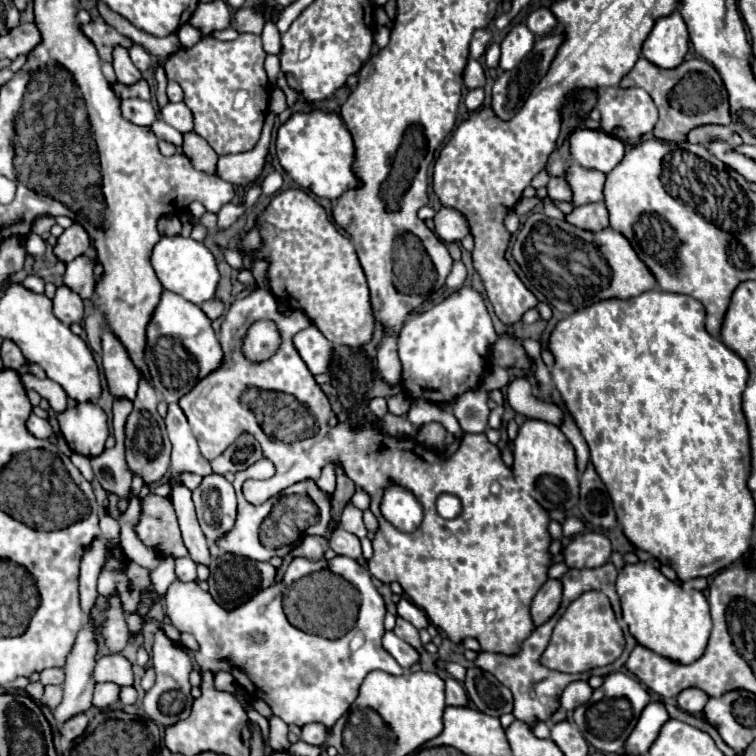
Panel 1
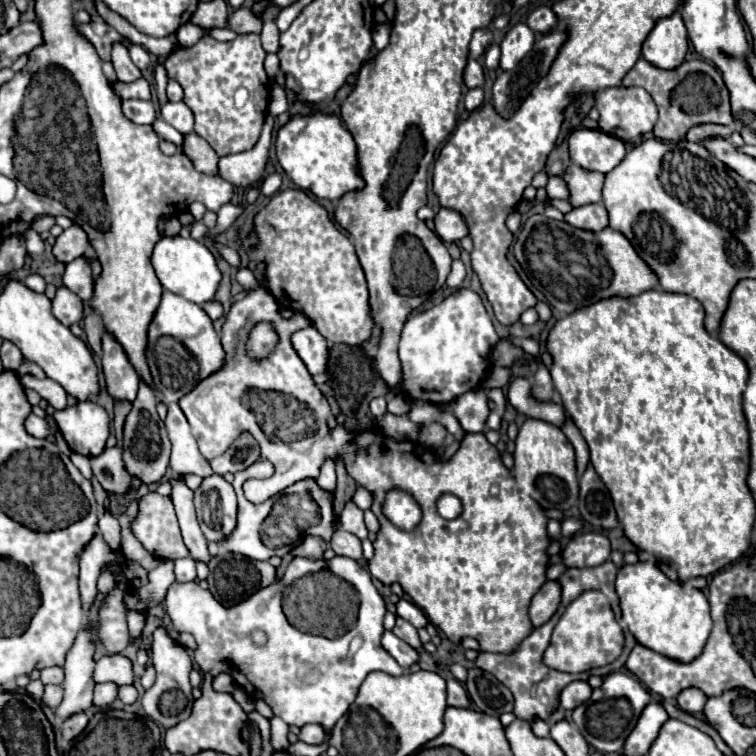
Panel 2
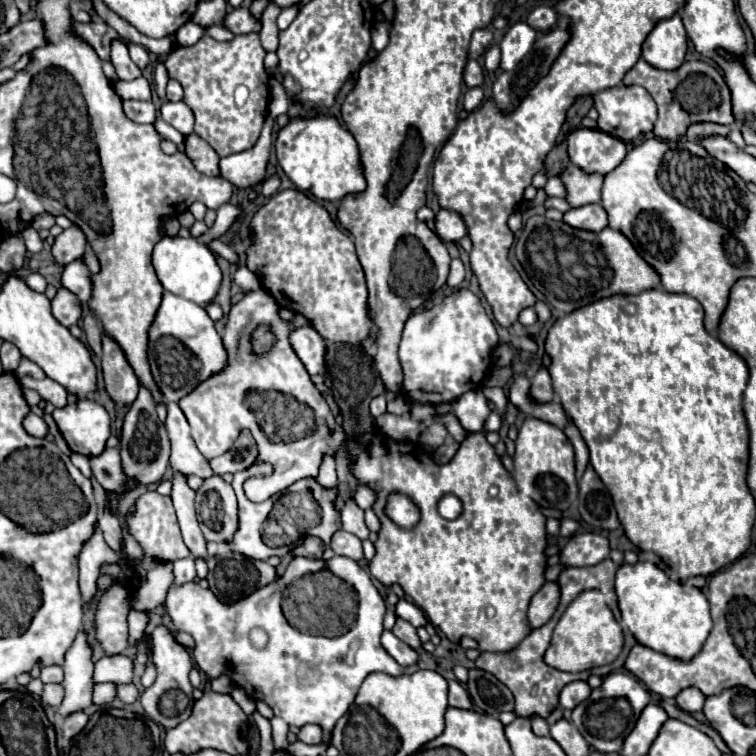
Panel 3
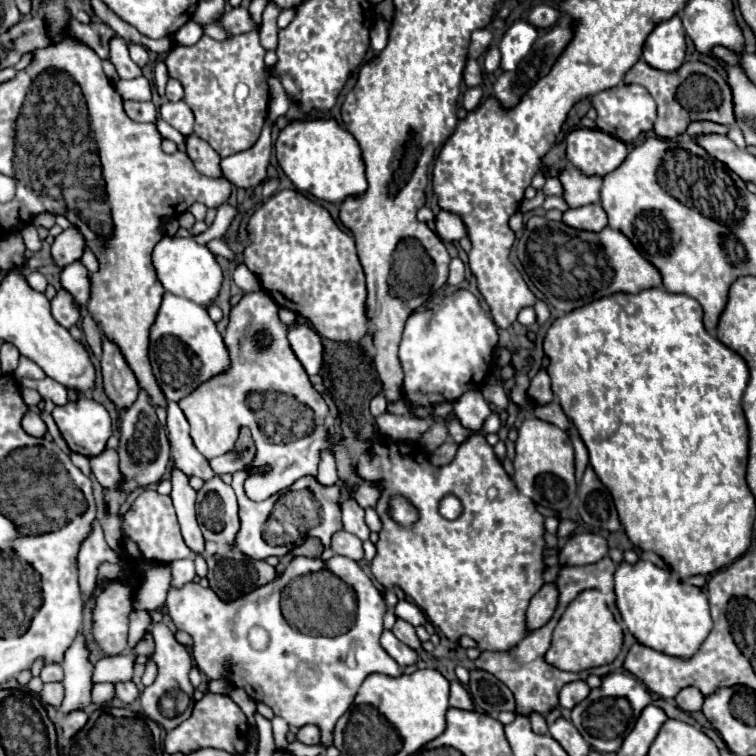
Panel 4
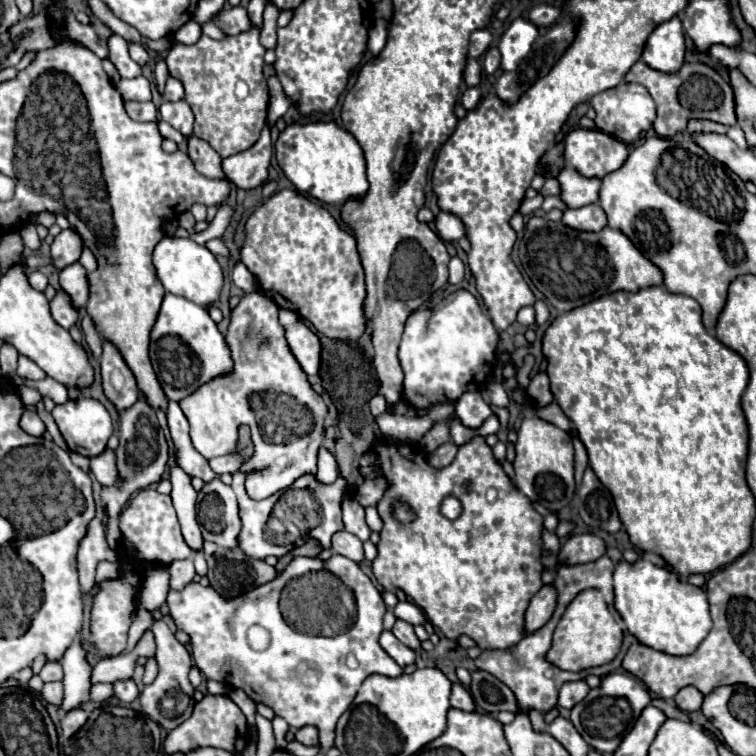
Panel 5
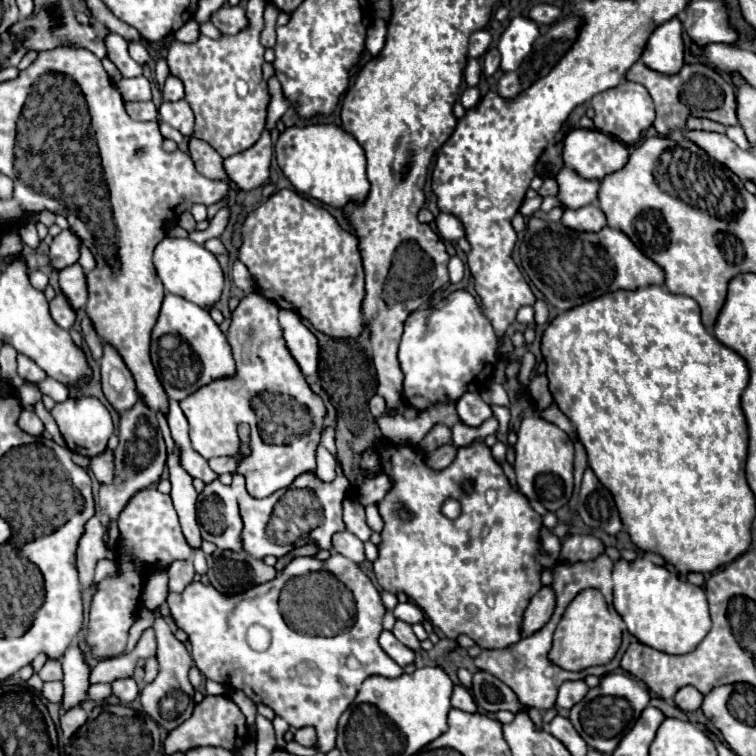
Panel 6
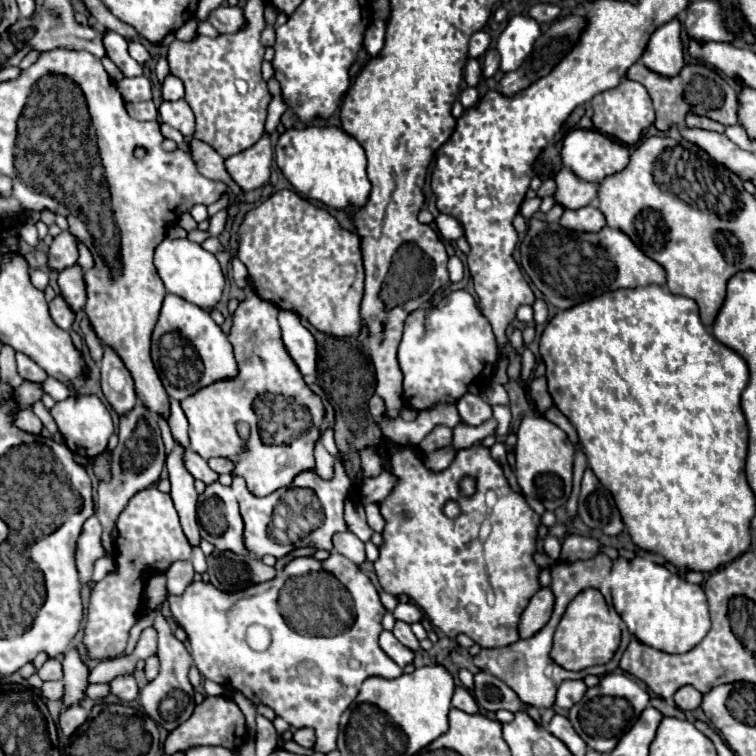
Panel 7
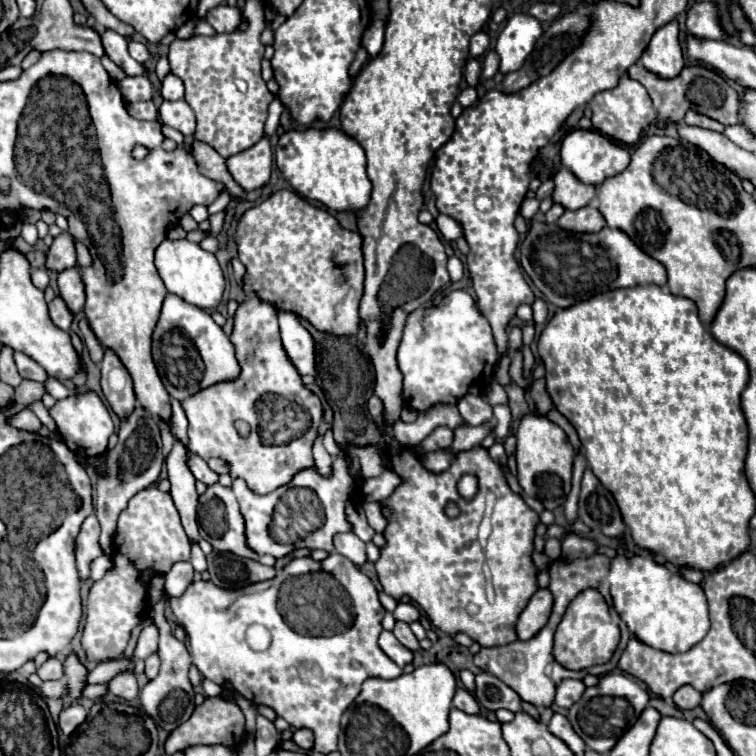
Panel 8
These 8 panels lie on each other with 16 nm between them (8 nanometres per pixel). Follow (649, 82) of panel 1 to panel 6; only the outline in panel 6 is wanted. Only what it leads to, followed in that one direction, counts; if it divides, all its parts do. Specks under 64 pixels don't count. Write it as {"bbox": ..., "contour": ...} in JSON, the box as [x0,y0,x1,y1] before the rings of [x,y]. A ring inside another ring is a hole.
{"bbox":[626,60,736,136],"contour":[[[638,60],[626,74],[626,80],[642,84],[654,104],[656,104],[656,132],[662,136],[670,136],[674,130],[684,130],[686,120],[690,116],[698,118],[708,118],[714,122],[720,122],[724,126],[734,126],[736,124],[736,98],[734,98],[734,88],[726,80],[722,72],[716,68],[710,68],[702,62],[696,64],[684,64],[678,74],[660,74],[656,70],[650,70],[642,60]]]}

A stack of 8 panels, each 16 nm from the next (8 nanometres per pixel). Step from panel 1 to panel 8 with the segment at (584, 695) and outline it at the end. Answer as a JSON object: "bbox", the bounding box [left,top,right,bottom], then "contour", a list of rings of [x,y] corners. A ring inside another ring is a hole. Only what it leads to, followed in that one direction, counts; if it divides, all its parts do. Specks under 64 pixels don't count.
{"bbox":[556,680,586,708],"contour":[[[564,680],[556,690],[556,706],[570,708],[574,702],[578,702],[584,694],[586,686],[582,680]]]}

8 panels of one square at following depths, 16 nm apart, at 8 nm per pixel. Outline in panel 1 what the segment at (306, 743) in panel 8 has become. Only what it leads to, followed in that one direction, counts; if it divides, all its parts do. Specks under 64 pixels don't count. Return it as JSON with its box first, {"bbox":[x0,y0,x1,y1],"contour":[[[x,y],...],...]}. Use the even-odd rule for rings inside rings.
{"bbox":[302,724,328,746],"contour":[[[306,724],[302,728],[302,738],[304,742],[308,744],[314,744],[314,746],[320,746],[328,740],[328,728],[324,728],[324,724]]]}

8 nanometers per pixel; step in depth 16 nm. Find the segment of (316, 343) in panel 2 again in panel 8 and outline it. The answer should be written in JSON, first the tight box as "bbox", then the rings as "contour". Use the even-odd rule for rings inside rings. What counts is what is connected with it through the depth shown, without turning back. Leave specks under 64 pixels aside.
{"bbox":[280,312,316,374],"contour":[[[280,312],[280,334],[282,344],[298,368],[300,374],[312,374],[316,368],[316,344],[312,334],[300,324],[300,318],[294,312]]]}

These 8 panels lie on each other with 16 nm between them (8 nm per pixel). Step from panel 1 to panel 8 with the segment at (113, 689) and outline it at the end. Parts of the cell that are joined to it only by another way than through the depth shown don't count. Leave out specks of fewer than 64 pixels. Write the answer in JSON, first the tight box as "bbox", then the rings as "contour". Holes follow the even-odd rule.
{"bbox":[84,684,108,700],"contour":[[[88,684],[84,688],[84,698],[90,698],[90,700],[100,700],[104,694],[108,692],[108,684]]]}

